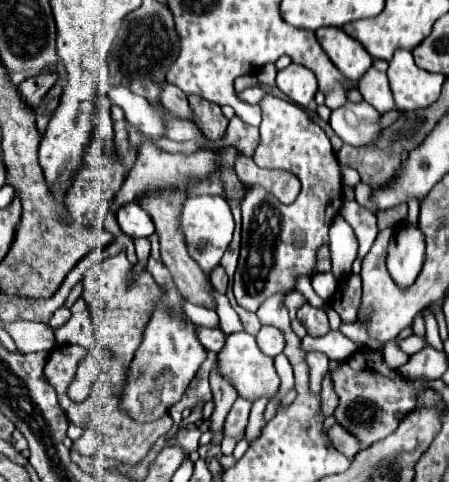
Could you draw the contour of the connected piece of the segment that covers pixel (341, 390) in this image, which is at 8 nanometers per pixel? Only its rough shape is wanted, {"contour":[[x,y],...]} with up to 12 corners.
{"contour":[[382,347],[330,371],[334,419],[362,447],[396,431],[428,379],[406,379]]}

